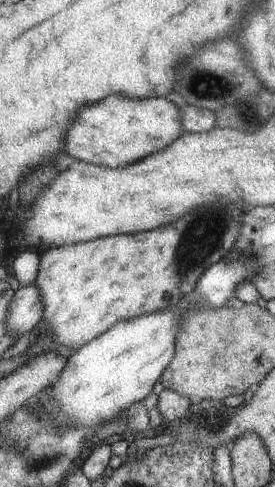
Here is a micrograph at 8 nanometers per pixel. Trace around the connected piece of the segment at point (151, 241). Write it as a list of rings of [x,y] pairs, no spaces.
[[[222,198],[220,202],[198,206],[196,210],[184,214],[184,218],[178,218],[176,222],[160,226],[156,230],[110,235],[39,252],[40,264],[34,286],[38,288],[38,296],[42,302],[42,320],[46,320],[46,324],[52,328],[53,341],[58,346],[72,346],[74,350],[78,350],[100,334],[108,332],[116,322],[170,308],[186,294],[190,294],[207,269],[232,250],[240,234],[242,216],[244,210],[240,210],[238,204]]]

